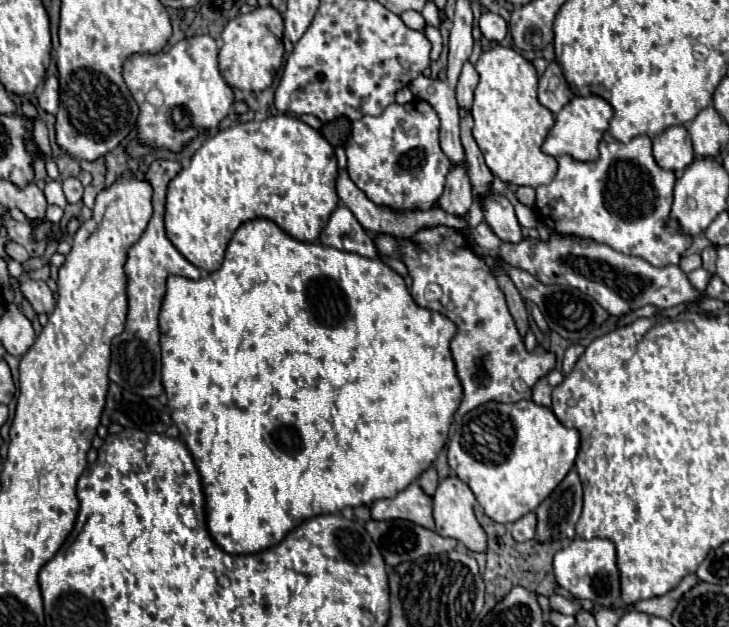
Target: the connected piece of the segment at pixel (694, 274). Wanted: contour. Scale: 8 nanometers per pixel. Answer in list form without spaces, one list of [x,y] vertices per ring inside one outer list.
[[[704,268],[692,270],[692,272],[688,274],[688,280],[692,282],[692,286],[694,286],[696,290],[704,290],[704,286],[708,284],[708,278],[710,278],[710,272],[704,270]]]

